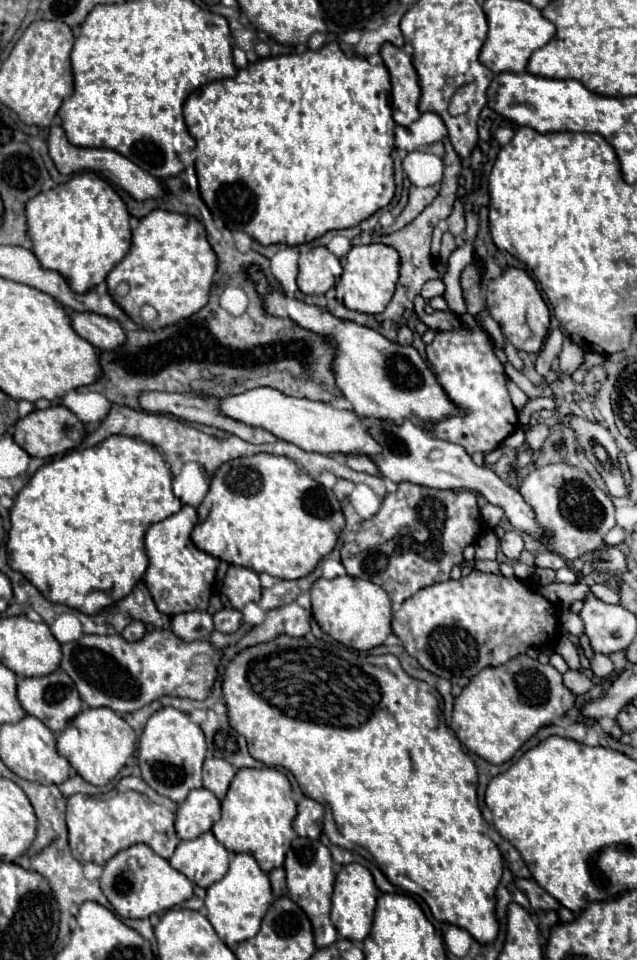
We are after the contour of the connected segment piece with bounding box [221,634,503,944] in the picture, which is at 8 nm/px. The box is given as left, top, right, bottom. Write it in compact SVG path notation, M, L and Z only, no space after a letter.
M307 634L303 638L275 636L269 642L255 644L255 646L249 646L249 648L241 650L227 664L221 688L223 688L223 698L225 698L225 704L227 704L229 724L233 724L233 728L237 728L237 732L241 732L241 736L245 736L247 746L249 746L249 754L266 766L285 768L297 778L297 784L299 784L299 788L303 790L305 796L317 800L319 804L329 804L331 806L333 816L331 816L331 812L325 812L325 834L329 836L331 844L341 846L344 849L351 849L354 845L357 845L369 850L373 854L379 870L389 878L389 882L397 888L409 892L409 894L421 896L427 902L435 920L449 922L449 924L455 924L459 928L465 928L475 940L479 940L483 944L495 940L495 936L499 932L499 924L495 920L495 896L493 894L495 894L495 888L497 888L497 884L501 880L501 874L503 874L503 858L501 858L501 852L497 850L497 844L489 838L489 826L479 812L479 804L477 804L477 768L475 768L473 760L467 756L467 752L463 750L457 736L451 733L446 726L444 719L441 717L439 700L431 692L429 684L425 684L423 680L410 677L403 670L397 657L392 654L359 656L359 654L351 652L349 648L345 648L343 644L319 640L313 634Z

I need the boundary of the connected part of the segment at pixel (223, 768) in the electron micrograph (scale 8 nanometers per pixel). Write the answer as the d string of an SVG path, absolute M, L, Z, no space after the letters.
M207 758L203 764L203 786L211 790L219 800L223 800L235 772L237 770L227 760Z

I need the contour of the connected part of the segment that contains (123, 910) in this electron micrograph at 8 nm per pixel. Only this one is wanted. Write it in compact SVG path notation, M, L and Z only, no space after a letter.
M133 844L115 854L103 866L103 876L99 882L103 894L123 918L149 918L151 914L169 910L193 896L191 880L179 870L171 868L171 864L155 854L147 844Z

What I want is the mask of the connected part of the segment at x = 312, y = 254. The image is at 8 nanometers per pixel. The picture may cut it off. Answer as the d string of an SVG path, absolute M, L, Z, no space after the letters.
M325 246L311 248L299 256L297 286L303 294L325 294L341 276L341 264Z

